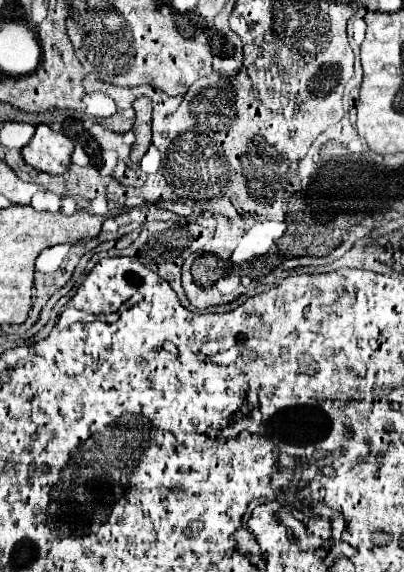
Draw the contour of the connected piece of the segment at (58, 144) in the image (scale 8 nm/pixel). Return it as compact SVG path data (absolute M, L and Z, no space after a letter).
M37 125L37 131L33 139L23 147L23 159L35 167L37 171L51 173L51 175L61 175L69 169L71 163L71 153L73 153L73 141L62 132L55 132L49 125Z

